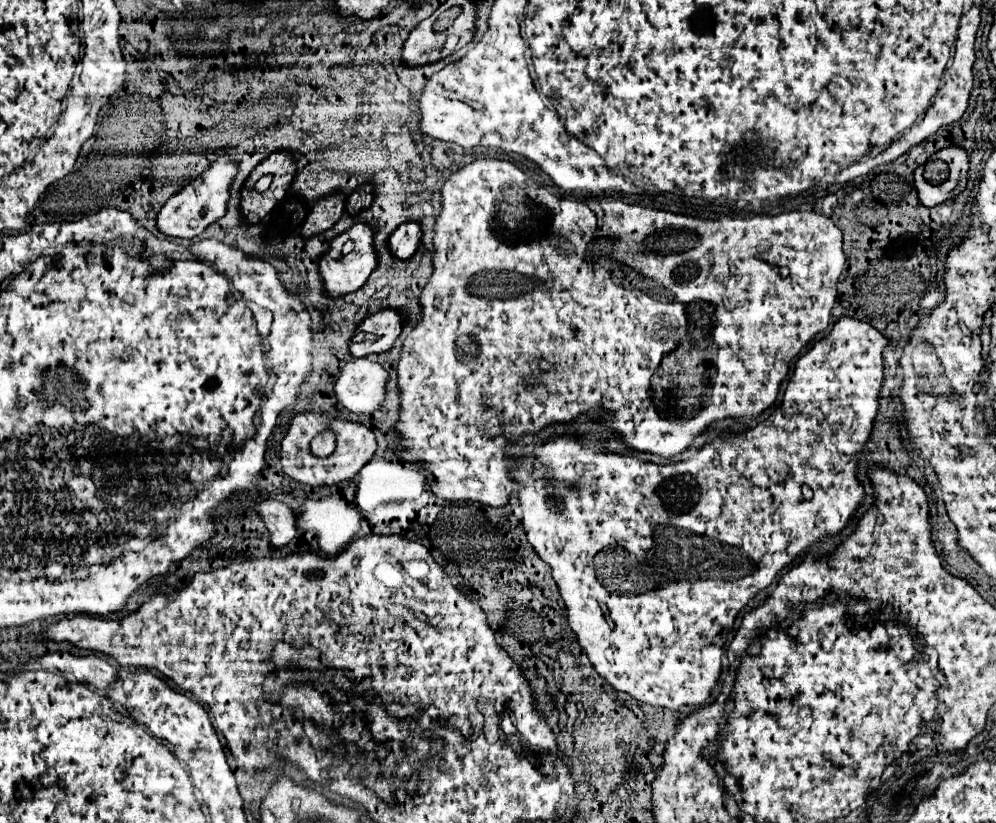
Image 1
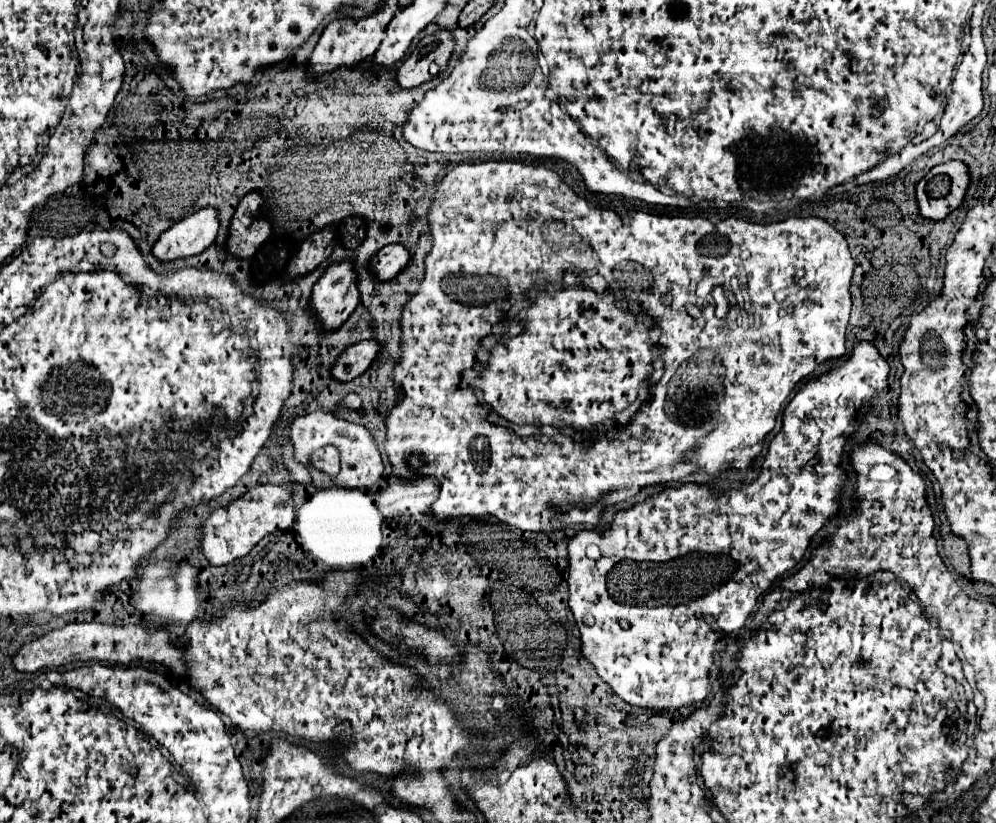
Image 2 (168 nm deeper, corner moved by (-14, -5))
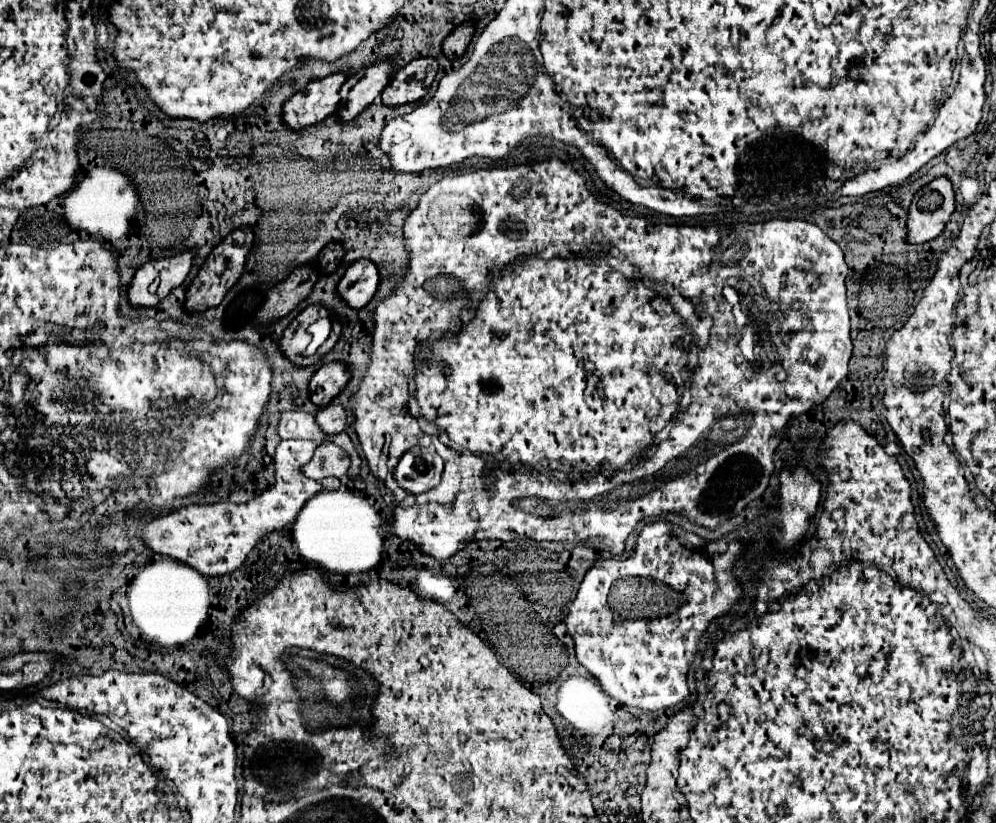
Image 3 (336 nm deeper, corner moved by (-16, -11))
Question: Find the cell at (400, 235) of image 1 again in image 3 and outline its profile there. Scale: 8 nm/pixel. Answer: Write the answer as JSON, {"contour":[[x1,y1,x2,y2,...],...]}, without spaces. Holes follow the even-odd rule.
{"contour":[[370,259,354,261,344,277,338,283,338,293,346,299,346,303,354,309,362,309,370,303,380,287,380,273,376,263]]}

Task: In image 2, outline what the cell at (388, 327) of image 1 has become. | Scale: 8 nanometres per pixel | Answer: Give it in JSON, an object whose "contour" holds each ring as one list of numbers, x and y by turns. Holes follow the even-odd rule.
{"contour":[[358,341,346,347,330,371,332,379,344,383,360,377,370,367,378,351,380,351,380,345,374,345,374,341]]}

